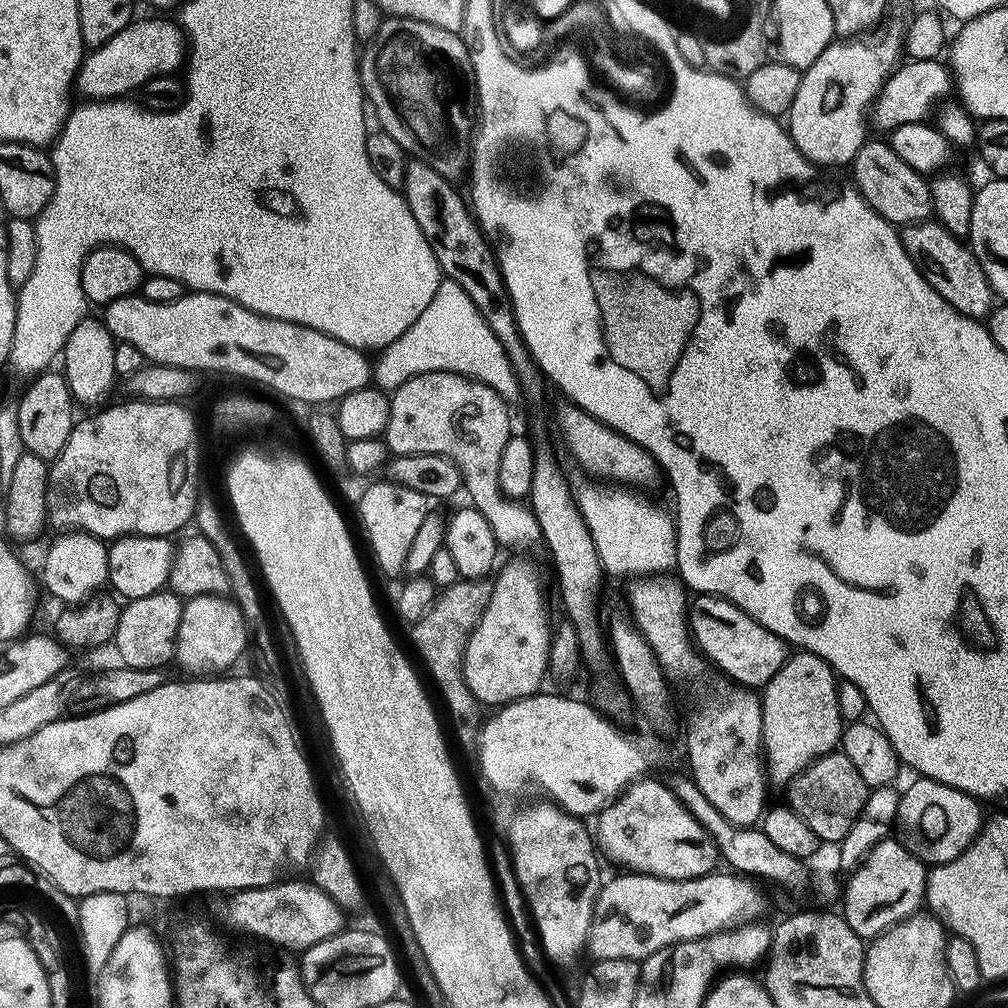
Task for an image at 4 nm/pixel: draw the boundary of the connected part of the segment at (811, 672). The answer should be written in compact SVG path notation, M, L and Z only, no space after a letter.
M796 650L789 655L788 661L782 666L782 670L778 670L778 674L774 674L774 678L770 678L770 682L764 685L762 689L762 703L760 705L760 709L762 710L762 759L766 765L767 779L771 781L773 785L787 785L789 781L792 781L795 776L799 776L804 768L808 768L820 756L837 751L840 743L840 733L843 732L846 727L846 721L840 717L840 711L838 710L838 696L836 694L837 683L838 677L836 673L832 671L831 666L826 663L825 660L818 658L814 654L810 654L809 652Z

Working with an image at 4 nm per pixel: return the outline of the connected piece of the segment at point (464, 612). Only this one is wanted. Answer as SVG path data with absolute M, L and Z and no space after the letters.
M457 579L455 584L443 589L435 597L431 608L416 623L411 625L412 644L418 655L424 659L444 704L448 707L448 716L456 727L456 736L464 744L475 745L480 734L482 723L482 705L470 694L470 686L464 681L464 651L470 634L478 626L486 606L490 602L492 585L487 579Z

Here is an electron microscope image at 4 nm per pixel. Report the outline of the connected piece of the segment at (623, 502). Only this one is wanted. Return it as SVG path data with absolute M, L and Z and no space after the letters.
M590 482L575 489L574 497L580 508L581 516L589 528L594 546L603 571L610 577L628 576L627 578L656 578L668 574L676 566L676 525L673 517L668 516L652 501L647 500L639 491L628 486L605 486L600 482Z

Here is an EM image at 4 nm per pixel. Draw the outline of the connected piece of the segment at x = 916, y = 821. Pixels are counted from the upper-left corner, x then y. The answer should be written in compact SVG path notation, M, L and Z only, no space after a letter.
M916 778L908 789L899 793L895 827L898 832L900 828L899 839L919 860L928 866L939 866L949 859L951 848L951 855L957 857L975 842L986 819L980 808L981 801L975 796L967 796L937 780Z

